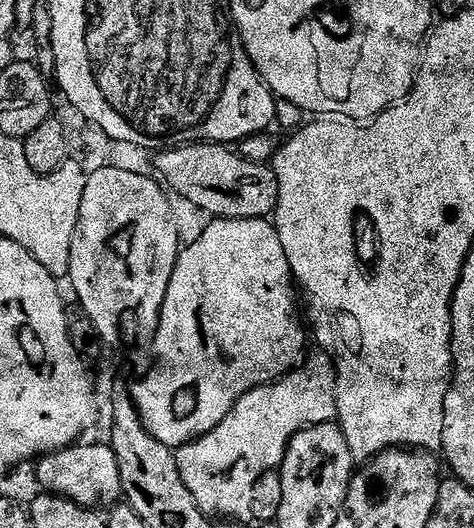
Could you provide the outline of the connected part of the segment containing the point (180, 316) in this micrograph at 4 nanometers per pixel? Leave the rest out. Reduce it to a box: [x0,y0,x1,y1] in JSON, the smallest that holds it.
[130,218,306,449]

